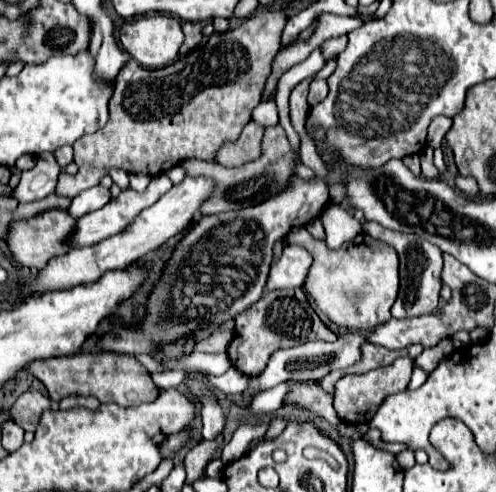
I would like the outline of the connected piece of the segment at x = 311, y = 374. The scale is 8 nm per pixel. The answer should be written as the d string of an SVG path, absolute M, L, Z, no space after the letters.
M348 332L348 334L338 336L338 340L332 342L332 344L316 340L316 342L306 342L306 344L300 344L300 346L294 346L294 348L276 350L270 356L266 370L260 376L250 378L250 386L244 394L252 398L258 392L270 390L270 388L274 388L274 386L278 386L280 382L286 382L286 380L322 380L330 370L348 368L348 366L356 364L356 360L360 360L360 344L364 344L364 340L366 340L364 334Z

